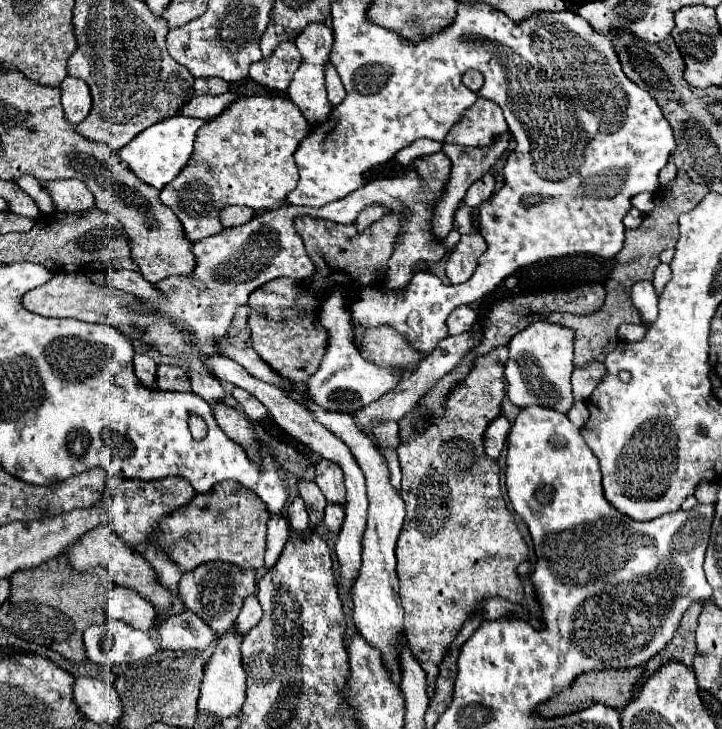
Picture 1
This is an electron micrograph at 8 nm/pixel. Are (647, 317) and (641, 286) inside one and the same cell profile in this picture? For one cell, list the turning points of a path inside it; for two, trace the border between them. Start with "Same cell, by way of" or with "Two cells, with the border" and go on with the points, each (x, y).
Same cell, by way of (642, 296)

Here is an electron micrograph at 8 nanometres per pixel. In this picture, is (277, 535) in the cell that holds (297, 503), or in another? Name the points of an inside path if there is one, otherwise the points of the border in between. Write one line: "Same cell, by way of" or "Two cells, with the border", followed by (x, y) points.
Two cells, with the border (287, 519), (289, 521), (291, 530)

